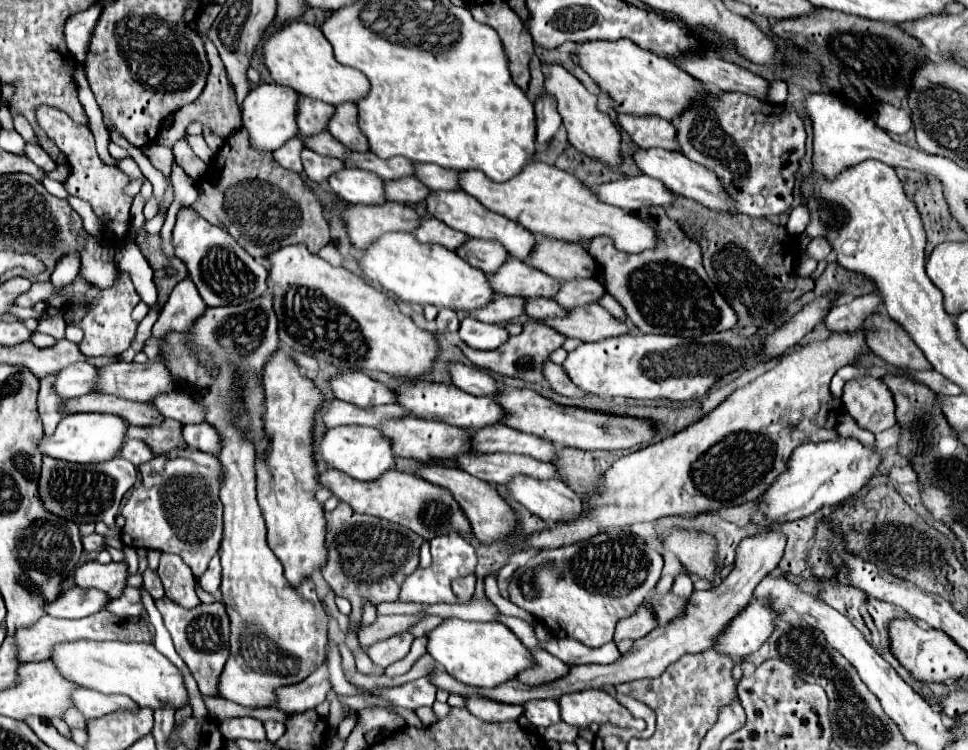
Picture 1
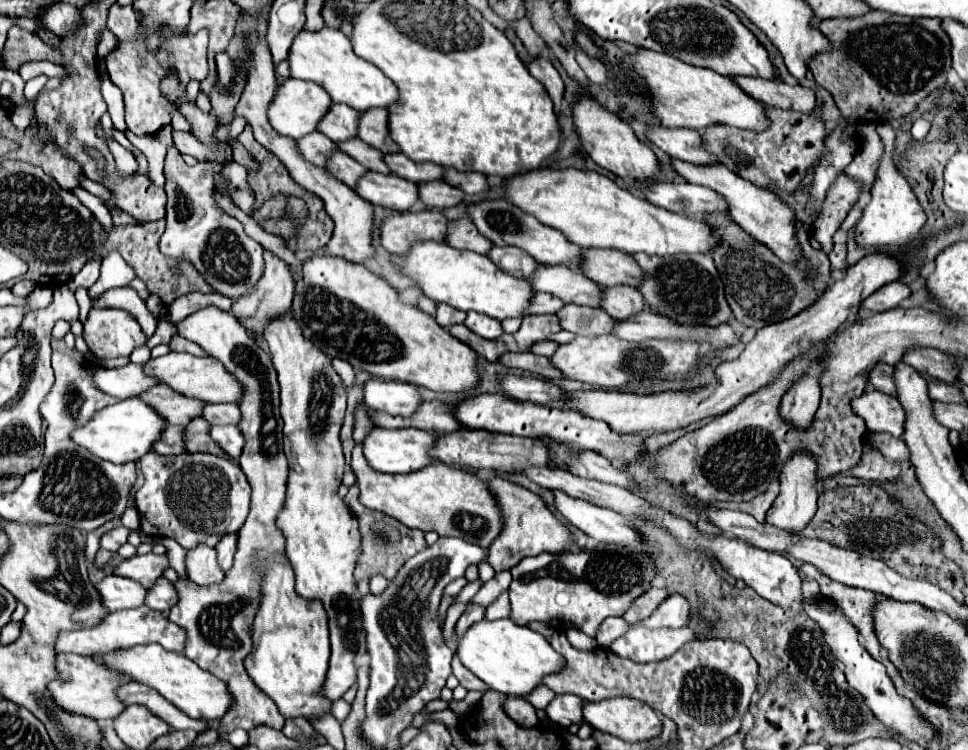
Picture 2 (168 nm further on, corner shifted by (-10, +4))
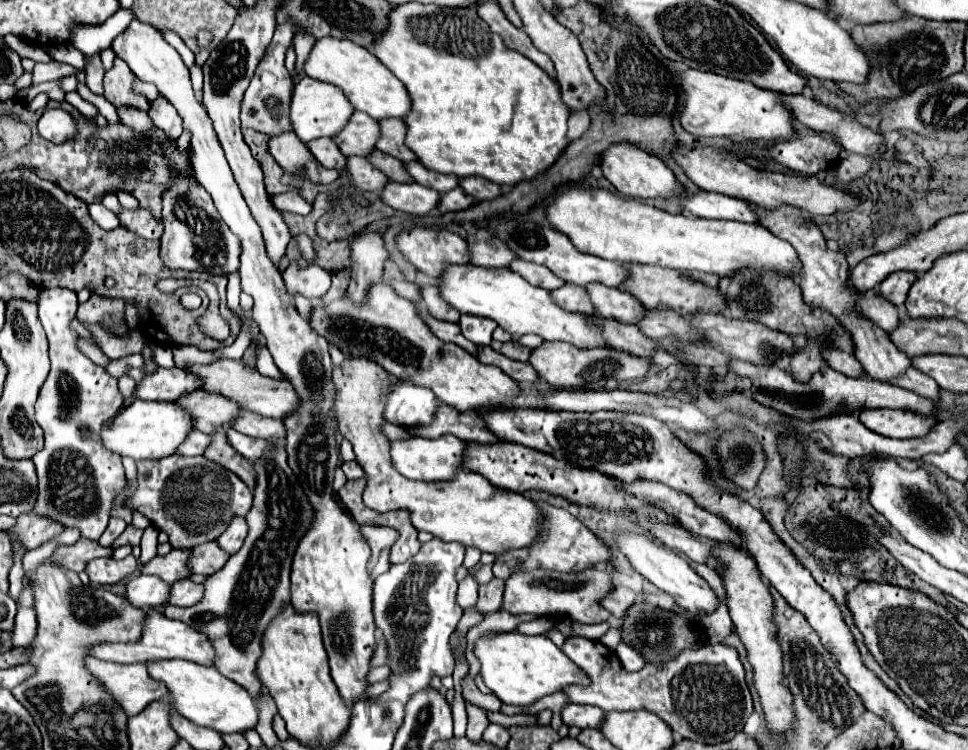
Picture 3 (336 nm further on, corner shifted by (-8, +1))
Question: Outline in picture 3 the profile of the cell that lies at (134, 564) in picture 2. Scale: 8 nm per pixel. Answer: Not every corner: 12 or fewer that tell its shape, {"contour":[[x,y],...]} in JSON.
{"contour":[[172,549],[140,567],[144,575],[156,575],[164,583],[186,579],[188,549]]}

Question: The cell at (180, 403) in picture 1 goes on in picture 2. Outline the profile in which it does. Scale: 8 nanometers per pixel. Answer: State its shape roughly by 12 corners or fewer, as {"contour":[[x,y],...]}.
{"contour":[[206,404],[210,424],[238,424],[238,404]]}

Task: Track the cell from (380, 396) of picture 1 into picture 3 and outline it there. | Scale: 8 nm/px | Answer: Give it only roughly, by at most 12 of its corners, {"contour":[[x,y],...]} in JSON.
{"contour":[[400,381],[388,393],[384,419],[400,427],[432,421],[430,389]]}

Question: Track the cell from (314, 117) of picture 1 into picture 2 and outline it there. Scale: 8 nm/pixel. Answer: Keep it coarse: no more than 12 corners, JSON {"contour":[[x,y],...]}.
{"contour":[[334,108],[318,130],[340,144],[358,136],[358,110]]}

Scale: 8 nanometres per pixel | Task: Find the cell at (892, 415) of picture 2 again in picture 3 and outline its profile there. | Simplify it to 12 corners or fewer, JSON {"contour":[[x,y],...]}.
{"contour":[[864,409],[860,421],[896,439],[922,437],[936,419],[900,409]]}

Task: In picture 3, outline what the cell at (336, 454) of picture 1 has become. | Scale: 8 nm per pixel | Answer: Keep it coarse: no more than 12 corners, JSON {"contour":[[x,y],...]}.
{"contour":[[390,441],[392,465],[408,479],[452,479],[464,441]]}

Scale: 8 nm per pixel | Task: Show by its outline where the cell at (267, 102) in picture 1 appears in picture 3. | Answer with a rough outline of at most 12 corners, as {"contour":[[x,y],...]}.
{"contour":[[296,81],[290,123],[300,141],[334,137],[354,109],[336,85]]}

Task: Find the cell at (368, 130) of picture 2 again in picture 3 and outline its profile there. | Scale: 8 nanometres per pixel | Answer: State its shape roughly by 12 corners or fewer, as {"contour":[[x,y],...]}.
{"contour":[[380,119],[376,149],[408,163],[414,153],[404,145],[406,125]]}

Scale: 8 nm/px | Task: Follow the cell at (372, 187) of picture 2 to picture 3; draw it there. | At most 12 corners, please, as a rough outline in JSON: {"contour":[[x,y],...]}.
{"contour":[[394,183],[382,201],[408,215],[426,215],[440,193],[418,183]]}

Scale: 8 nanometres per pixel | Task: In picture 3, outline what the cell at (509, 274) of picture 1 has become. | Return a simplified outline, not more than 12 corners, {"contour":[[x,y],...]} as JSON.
{"contour":[[584,285],[596,315],[636,323],[644,307],[630,293]]}

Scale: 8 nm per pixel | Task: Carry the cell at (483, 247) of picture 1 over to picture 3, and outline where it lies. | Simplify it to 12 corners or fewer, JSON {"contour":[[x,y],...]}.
{"contour":[[514,259],[510,271],[542,289],[564,285],[548,267]]}

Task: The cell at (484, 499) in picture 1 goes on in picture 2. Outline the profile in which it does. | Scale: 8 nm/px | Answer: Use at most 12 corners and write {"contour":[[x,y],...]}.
{"contour":[[500,476],[488,486],[504,530],[496,572],[524,556],[566,552],[574,536],[538,494]]}

